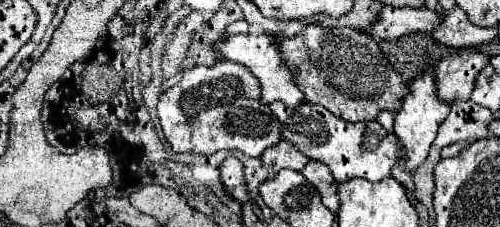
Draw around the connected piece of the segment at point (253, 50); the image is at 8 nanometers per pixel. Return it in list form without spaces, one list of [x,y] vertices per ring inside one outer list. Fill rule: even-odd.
[[[238,34],[238,36],[230,36],[222,44],[214,44],[214,50],[218,52],[220,58],[244,64],[246,68],[252,70],[252,74],[262,84],[262,102],[264,104],[272,104],[272,102],[280,100],[288,108],[296,108],[296,106],[300,106],[304,102],[304,94],[296,86],[296,76],[290,70],[290,66],[286,64],[286,60],[282,58],[282,52],[280,52],[280,48],[278,48],[278,44],[276,44],[276,40],[272,36],[268,36],[268,34],[260,34],[260,36]]]

